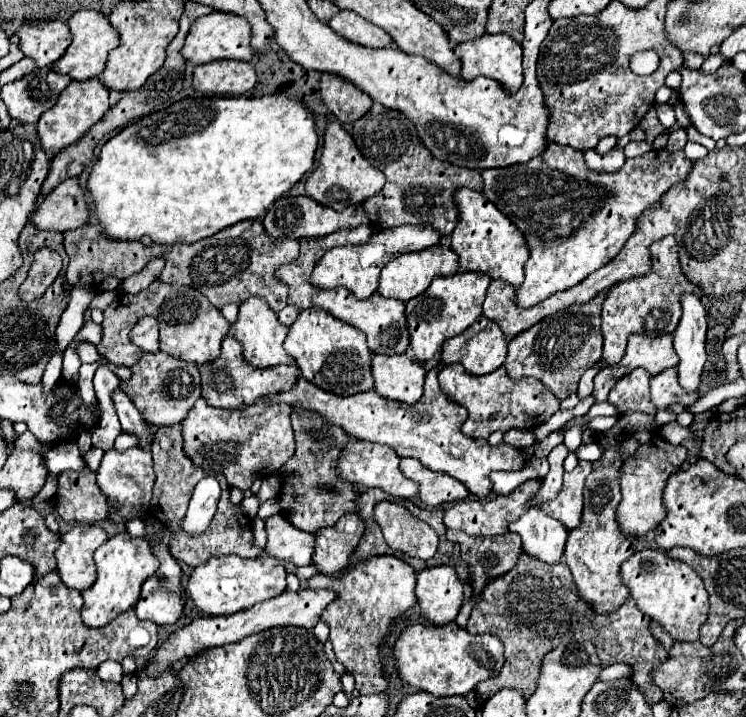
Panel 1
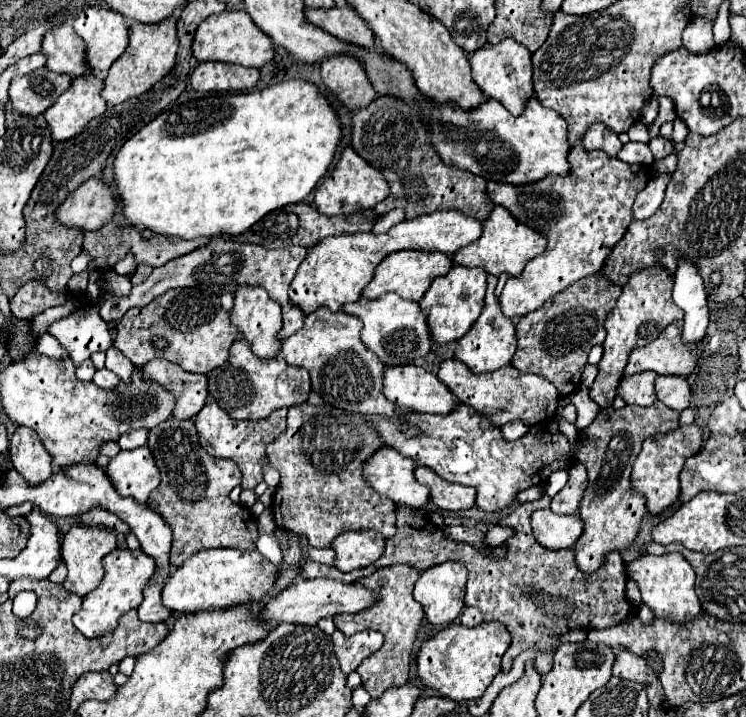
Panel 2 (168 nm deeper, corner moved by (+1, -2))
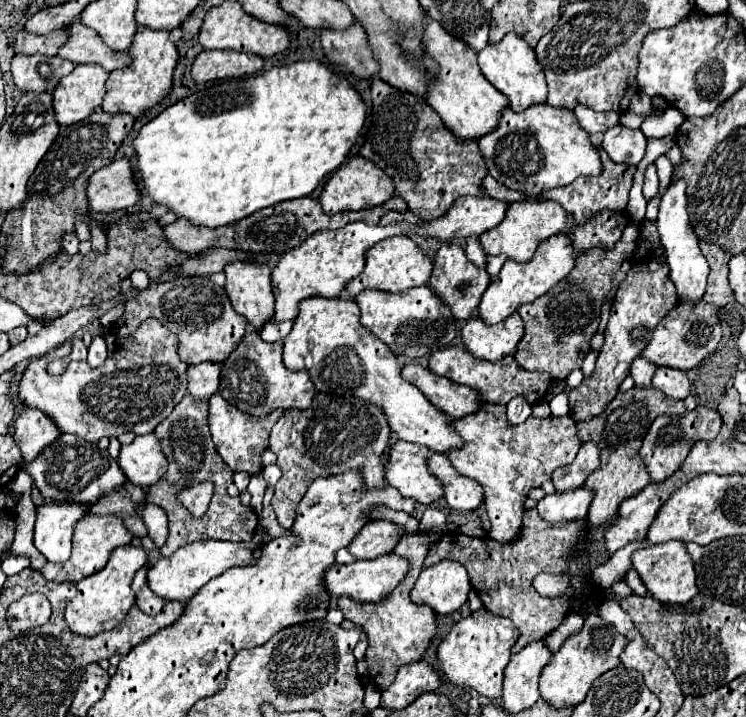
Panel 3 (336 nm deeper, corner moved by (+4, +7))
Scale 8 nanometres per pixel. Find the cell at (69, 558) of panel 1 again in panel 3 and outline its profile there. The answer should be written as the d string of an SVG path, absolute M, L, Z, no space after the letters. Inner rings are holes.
M87 514L73 528L73 554L71 554L71 558L63 564L47 564L41 570L41 574L53 582L79 582L95 572L99 572L107 564L111 550L117 546L129 544L131 538L133 538L133 534L123 526L119 516L91 516L91 514Z

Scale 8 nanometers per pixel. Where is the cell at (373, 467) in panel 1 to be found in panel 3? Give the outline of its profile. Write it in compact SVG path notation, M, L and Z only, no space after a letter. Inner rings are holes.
M397 440L387 452L387 462L385 462L385 480L387 480L387 484L397 488L399 494L403 494L407 498L415 498L421 504L431 504L431 502L439 500L443 496L443 486L433 474L427 472L427 466L425 466L427 456L431 456L431 454L433 452L427 446Z

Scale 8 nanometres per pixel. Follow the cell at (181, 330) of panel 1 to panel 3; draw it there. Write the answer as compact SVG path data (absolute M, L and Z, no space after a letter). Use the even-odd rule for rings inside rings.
M201 276L173 278L169 282L151 284L141 292L141 296L125 304L125 312L113 328L119 338L129 338L131 332L135 332L135 328L147 318L157 318L163 326L177 334L179 358L189 366L201 362L223 362L237 348L247 330L245 316L233 310L225 288L219 288L209 278Z

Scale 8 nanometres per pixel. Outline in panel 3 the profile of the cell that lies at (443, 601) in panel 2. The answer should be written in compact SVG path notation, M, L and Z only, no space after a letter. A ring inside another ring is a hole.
M441 560L421 570L411 590L411 600L431 606L437 614L451 614L467 600L469 588L469 576L463 564L457 560Z

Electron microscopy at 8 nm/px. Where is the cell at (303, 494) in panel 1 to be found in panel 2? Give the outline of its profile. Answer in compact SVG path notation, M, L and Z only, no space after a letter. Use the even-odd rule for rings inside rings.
M298 405L288 409L286 431L266 447L266 455L280 471L272 513L276 525L306 537L312 547L330 547L344 531L372 529L384 537L396 533L396 503L382 499L364 479L364 463L384 445L364 415L346 413L332 405Z

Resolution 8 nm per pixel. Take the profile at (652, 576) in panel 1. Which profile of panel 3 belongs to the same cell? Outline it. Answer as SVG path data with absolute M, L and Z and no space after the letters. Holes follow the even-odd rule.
M663 542L663 544L655 544L643 550L635 550L633 556L633 568L637 570L637 574L641 576L643 584L647 586L649 594L661 602L669 602L669 604L687 604L695 594L697 594L697 586L695 586L695 570L693 570L693 560L687 554L683 542Z

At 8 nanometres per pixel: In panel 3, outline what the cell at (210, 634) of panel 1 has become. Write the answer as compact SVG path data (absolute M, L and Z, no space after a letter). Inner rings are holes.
M385 554L375 560L355 560L353 564L345 564L345 566L335 564L323 574L323 588L327 588L333 600L341 596L349 596L357 602L379 602L403 580L403 576L407 574L407 568L409 568L409 562L395 554Z

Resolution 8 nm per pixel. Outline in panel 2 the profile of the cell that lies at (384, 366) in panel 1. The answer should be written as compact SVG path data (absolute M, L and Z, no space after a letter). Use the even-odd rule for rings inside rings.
M416 365L388 367L384 395L398 407L410 407L420 413L448 415L458 405L458 399L436 375Z

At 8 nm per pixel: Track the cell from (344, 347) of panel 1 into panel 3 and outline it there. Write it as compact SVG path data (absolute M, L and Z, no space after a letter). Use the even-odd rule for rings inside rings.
M313 296L313 298L303 300L299 304L299 316L297 316L291 332L283 340L283 362L285 362L285 366L289 370L305 368L309 372L317 392L335 394L335 396L357 396L357 398L363 398L363 400L383 408L383 414L387 416L391 432L399 440L427 446L433 452L447 452L449 448L459 448L463 444L463 440L449 426L447 416L441 410L437 410L431 402L427 402L419 388L415 388L413 384L409 384L401 378L401 366L397 364L397 358L375 336L371 336L371 332L367 328L361 326L359 316L361 316L359 306L349 296L339 296L339 298Z

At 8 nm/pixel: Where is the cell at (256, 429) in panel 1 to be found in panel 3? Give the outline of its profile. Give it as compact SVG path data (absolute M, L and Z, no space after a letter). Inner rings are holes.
M213 394L209 398L209 430L213 436L213 444L219 452L219 456L225 460L225 464L233 472L247 472L247 474L257 474L261 472L261 452L267 448L267 438L273 428L273 424L281 418L283 410L277 408L277 412L271 412L265 418L255 418L247 416L245 412L239 412L235 406L231 406L227 400L223 400L219 394Z

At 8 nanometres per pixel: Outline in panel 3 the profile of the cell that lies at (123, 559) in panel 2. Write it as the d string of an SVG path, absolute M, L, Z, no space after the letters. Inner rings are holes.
M139 544L119 546L111 552L109 562L103 570L77 582L77 596L65 608L65 622L71 632L83 636L95 636L103 630L115 628L135 604L135 594L131 590L131 580L139 568L147 564L147 552Z

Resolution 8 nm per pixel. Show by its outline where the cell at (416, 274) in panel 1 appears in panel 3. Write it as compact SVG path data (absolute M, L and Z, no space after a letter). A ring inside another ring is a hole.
M393 236L393 238L377 242L367 252L365 270L347 284L347 292L349 296L357 296L365 288L375 288L385 292L403 292L411 286L425 286L431 276L431 268L433 268L433 258L429 258L425 250L421 250L411 238Z

